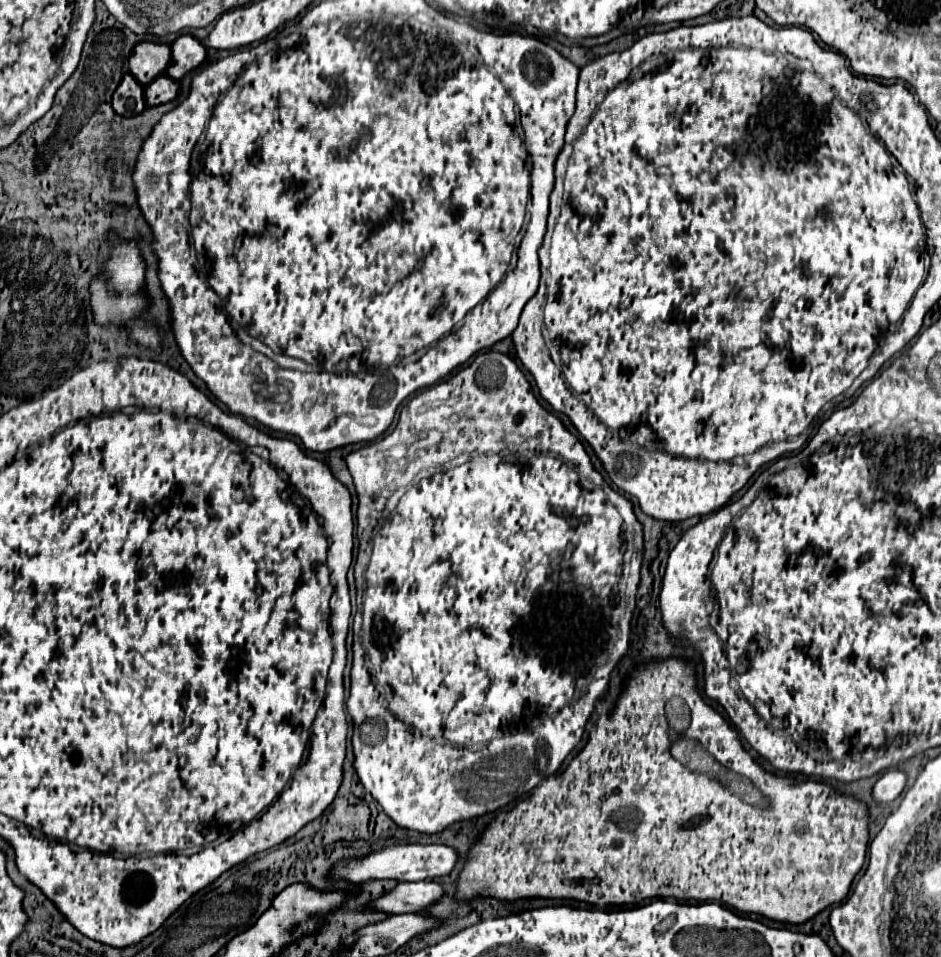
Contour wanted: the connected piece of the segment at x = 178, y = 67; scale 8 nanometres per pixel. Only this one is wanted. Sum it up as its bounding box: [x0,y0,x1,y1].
[165,34,207,80]

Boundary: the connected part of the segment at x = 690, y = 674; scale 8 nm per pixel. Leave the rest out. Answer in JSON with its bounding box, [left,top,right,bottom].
[457,658,869,924]

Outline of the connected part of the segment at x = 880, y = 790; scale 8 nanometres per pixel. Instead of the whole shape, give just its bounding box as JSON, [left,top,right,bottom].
[871,770,905,804]

